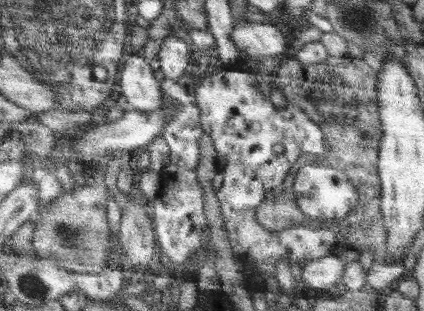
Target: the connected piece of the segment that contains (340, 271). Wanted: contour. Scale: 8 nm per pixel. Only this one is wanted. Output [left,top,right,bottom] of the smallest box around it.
[300,255,346,293]

